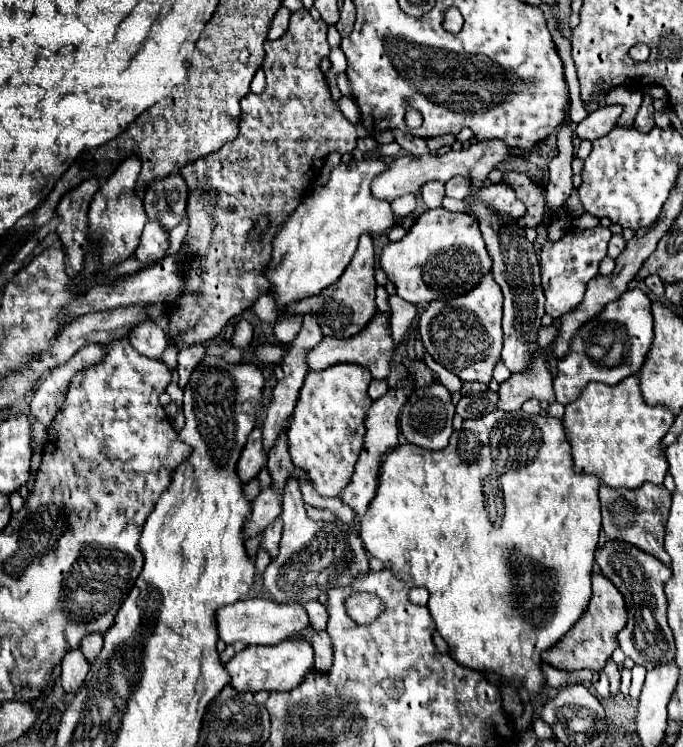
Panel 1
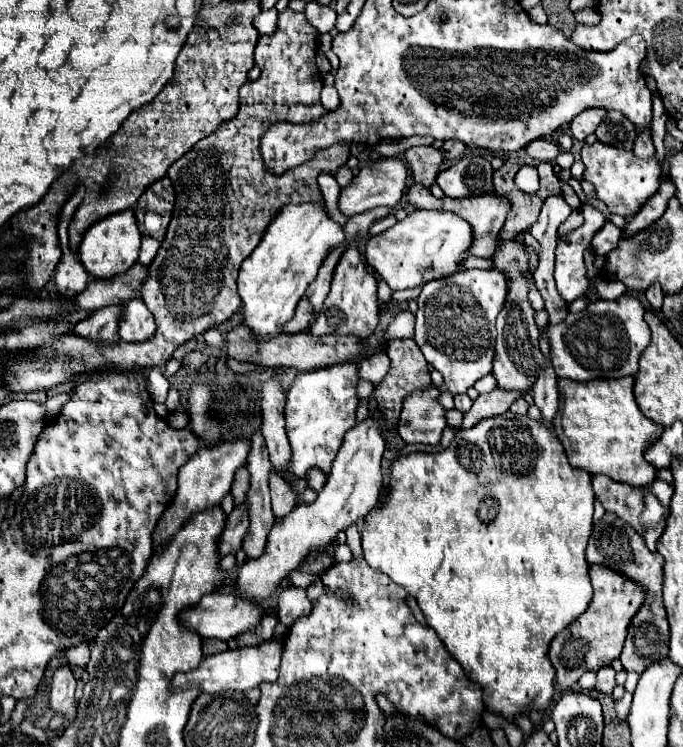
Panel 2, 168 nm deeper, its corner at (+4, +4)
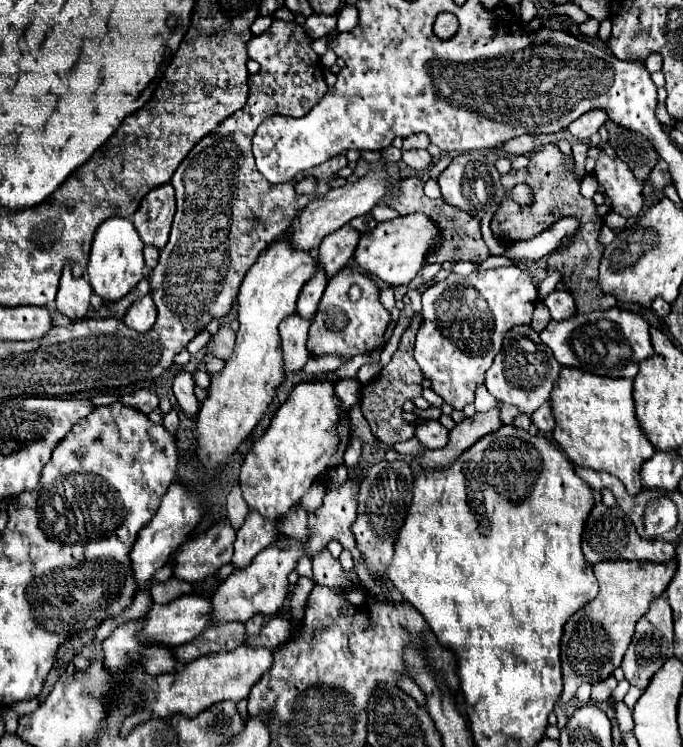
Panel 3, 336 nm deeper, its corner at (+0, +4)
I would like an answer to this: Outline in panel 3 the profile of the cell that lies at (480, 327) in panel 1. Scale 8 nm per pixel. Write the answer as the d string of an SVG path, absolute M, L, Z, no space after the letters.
M519 266L475 270L469 276L449 274L447 280L429 286L423 292L423 324L417 332L415 360L423 376L431 380L431 390L455 410L471 404L505 334L513 326L531 324L535 302L533 278Z

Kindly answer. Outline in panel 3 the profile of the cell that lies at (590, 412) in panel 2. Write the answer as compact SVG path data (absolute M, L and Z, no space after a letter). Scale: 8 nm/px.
M563 366L559 372L559 378L551 390L551 410L555 418L555 430L553 430L553 440L559 444L559 448L565 452L571 464L575 466L585 466L593 470L605 470L613 476L617 476L629 494L639 494L641 492L641 466L645 460L649 460L655 454L653 444L645 438L643 430L639 428L639 422L635 418L635 402L633 402L633 380L627 378L605 378L597 374L589 374L577 368L567 368Z

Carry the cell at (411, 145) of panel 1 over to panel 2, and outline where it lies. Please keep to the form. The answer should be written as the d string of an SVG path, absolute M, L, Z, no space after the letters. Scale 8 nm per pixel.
M413 146L405 152L405 158L407 158L407 164L411 166L415 182L419 186L431 188L439 174L443 154L433 146Z

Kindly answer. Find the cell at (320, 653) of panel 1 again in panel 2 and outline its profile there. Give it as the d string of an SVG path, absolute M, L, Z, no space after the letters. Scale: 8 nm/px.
M287 586L281 594L279 594L279 622L285 624L287 628L293 626L293 622L297 622L299 618L305 618L311 612L311 602L305 594L303 588L297 586Z

